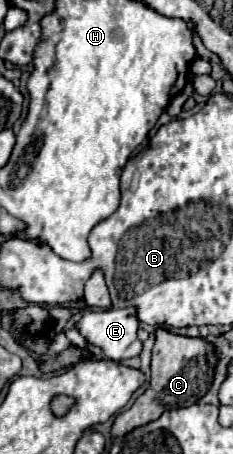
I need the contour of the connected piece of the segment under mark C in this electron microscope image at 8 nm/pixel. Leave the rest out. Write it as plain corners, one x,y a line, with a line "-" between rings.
164,328
156,330
156,342
152,350
152,374
150,374
150,388
136,398
130,410
116,416
112,424
112,436
124,436
138,426
144,426
156,420
168,408
184,408
192,406
206,394
212,384
212,374
216,366
216,352
214,346
202,338
186,338
172,334

